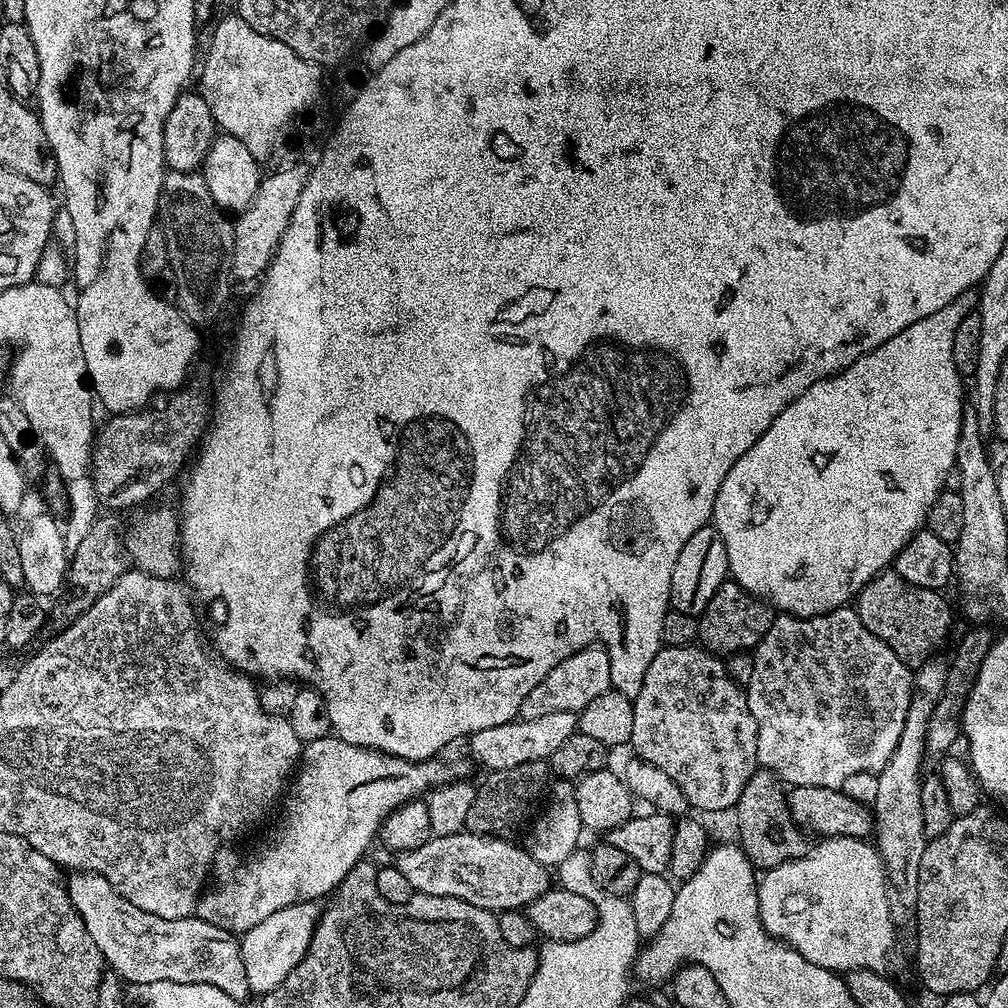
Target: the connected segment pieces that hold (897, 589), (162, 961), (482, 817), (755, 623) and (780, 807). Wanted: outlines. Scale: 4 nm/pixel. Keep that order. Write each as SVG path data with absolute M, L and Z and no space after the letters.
M885 570L866 582L855 598L854 607L862 626L882 638L904 664L919 666L935 653L932 651L952 628L952 608L940 596L943 595L935 588L914 586L894 570Z
M73 871L66 883L70 902L82 918L94 946L102 950L105 965L118 973L121 980L133 986L150 982L218 986L230 998L247 1001L250 989L246 966L242 962L240 941L233 933L199 920L194 914L177 920L146 914L134 902L122 898L106 878L93 872Z
M549 761L522 762L522 766L488 772L485 777L484 781L479 781L474 803L470 805L470 810L466 814L465 829L479 836L501 838L515 837L515 832L523 833L545 799L546 789L550 784Z
M729 578L706 602L706 610L698 617L698 640L708 652L713 652L715 656L727 658L738 654L754 650L766 638L774 619L774 612L769 605L762 600L757 600L751 596L742 586L738 586L736 581Z
M757 770L746 782L742 794L734 809L736 815L736 832L741 850L757 870L767 870L774 866L782 866L782 862L797 860L806 855L809 841L805 833L796 824L788 809L788 797L785 785L780 777L767 770Z

